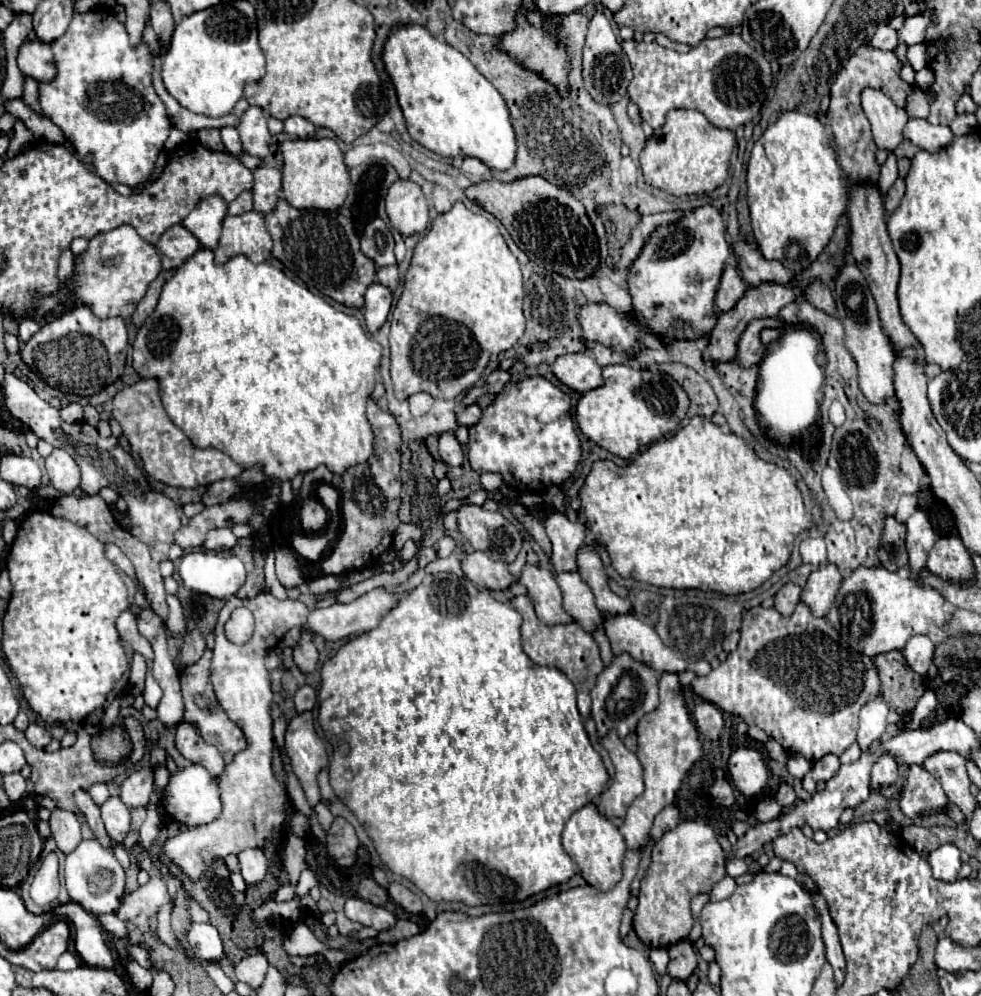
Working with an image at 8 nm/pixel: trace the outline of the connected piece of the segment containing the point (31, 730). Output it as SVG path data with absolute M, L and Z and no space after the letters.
M30 724L24 734L26 734L28 742L30 742L32 746L36 746L36 748L46 748L46 746L52 742L50 732L48 732L44 726L38 726L38 724Z

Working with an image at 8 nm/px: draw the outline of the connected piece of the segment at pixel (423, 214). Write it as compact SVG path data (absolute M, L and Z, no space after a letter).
M396 180L386 194L386 212L402 236L424 232L428 226L428 201L412 180Z

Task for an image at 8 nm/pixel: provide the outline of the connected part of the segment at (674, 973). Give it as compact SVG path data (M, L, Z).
M682 940L668 948L670 962L668 962L668 974L676 980L688 980L688 976L696 970L696 952L692 950L692 944Z

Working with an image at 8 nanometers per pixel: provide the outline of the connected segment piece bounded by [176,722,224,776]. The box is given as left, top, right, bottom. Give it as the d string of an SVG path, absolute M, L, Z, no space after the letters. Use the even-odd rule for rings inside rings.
M180 722L178 724L176 748L180 750L180 754L186 760L190 760L192 764L204 766L212 776L222 774L224 760L222 760L220 752L202 740L202 736L198 734L198 728L192 722Z

